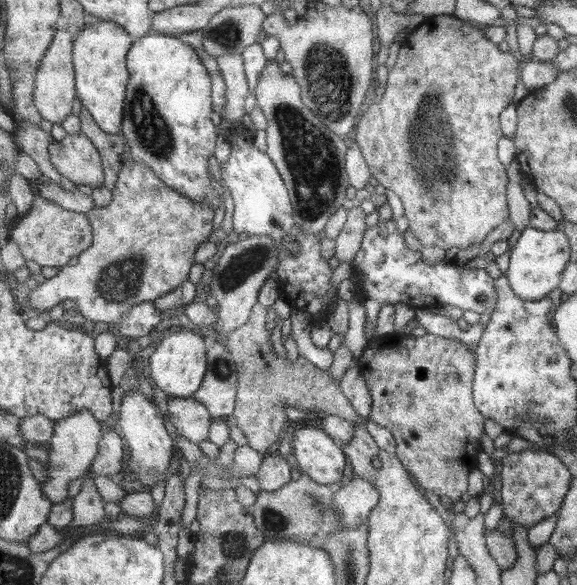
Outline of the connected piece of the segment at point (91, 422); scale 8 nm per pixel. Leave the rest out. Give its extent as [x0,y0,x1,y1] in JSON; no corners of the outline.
[41,408,103,504]

